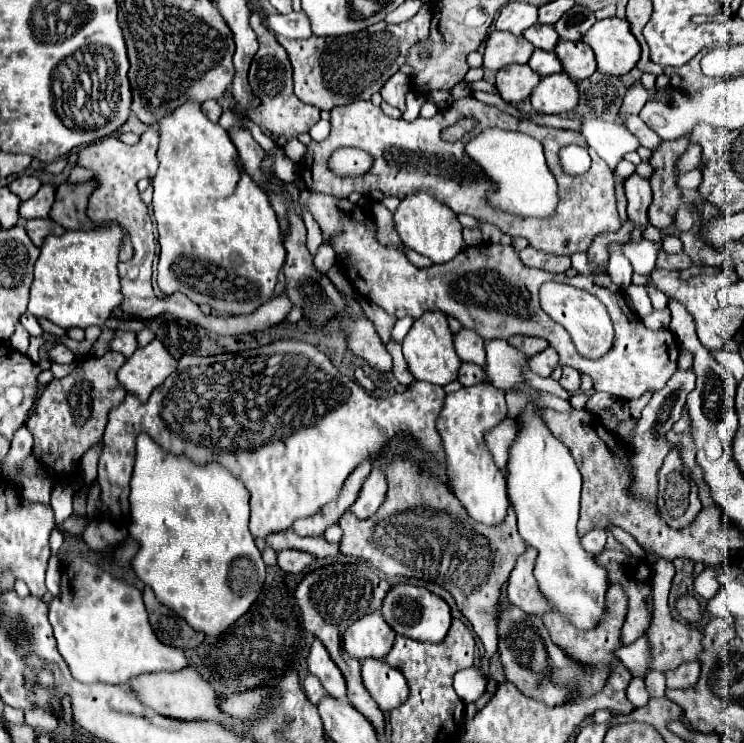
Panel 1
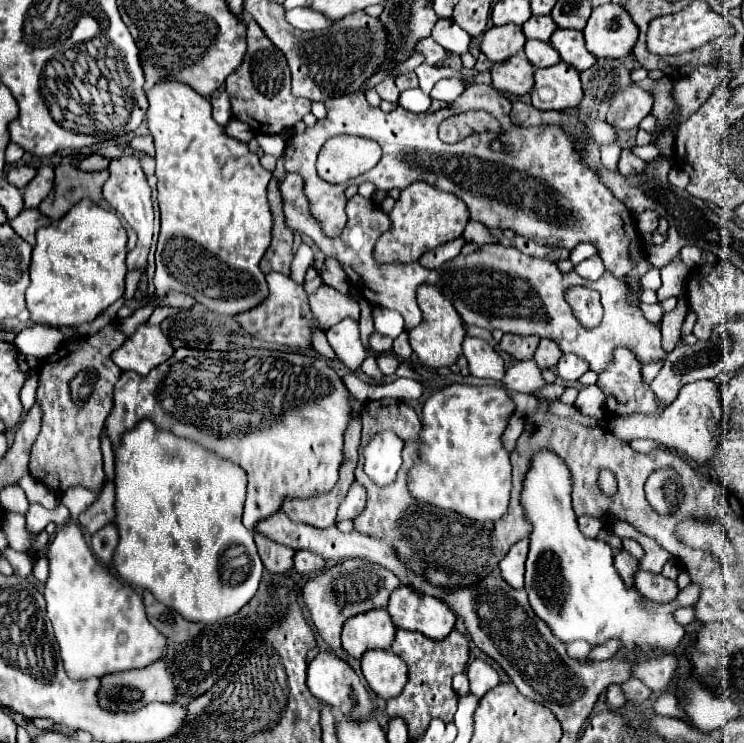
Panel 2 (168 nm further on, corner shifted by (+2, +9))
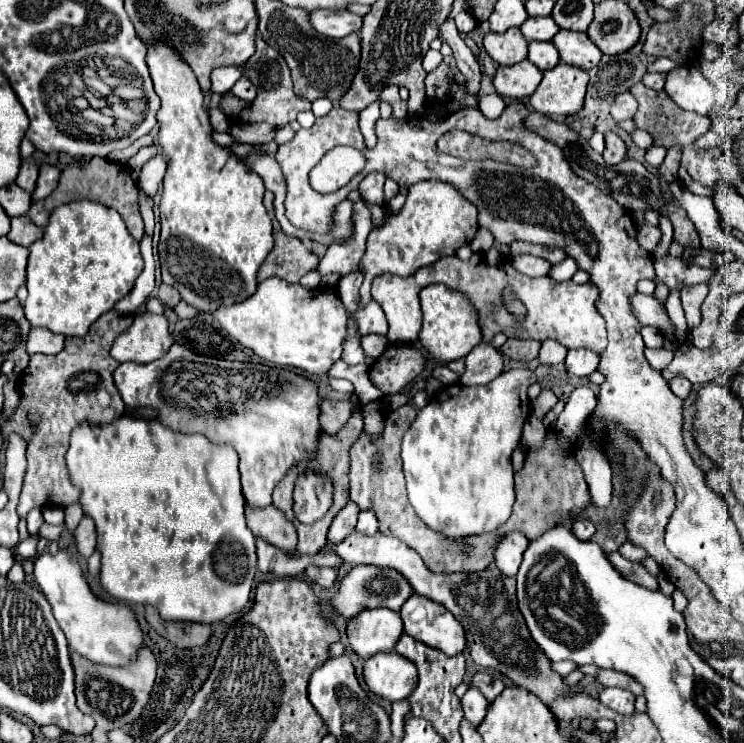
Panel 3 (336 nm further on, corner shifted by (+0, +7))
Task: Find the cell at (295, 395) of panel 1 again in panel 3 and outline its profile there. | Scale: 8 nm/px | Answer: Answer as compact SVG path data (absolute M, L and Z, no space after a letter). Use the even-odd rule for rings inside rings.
M174 343L170 351L148 365L124 363L114 371L114 383L126 407L152 407L158 411L158 421L172 431L200 433L216 445L230 445L240 457L242 493L248 505L268 507L272 505L272 491L284 479L292 465L306 459L314 459L318 451L320 427L320 403L316 381L298 375L290 367L268 367L262 363L244 363L216 359L190 351L184 345Z

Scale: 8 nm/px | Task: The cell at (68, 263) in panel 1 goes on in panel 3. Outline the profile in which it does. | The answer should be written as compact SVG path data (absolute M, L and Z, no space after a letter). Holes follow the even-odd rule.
M74 201L58 207L50 223L44 229L44 237L30 247L26 287L28 299L24 303L26 319L32 327L44 327L52 333L62 333L66 337L84 337L90 325L106 311L114 307L134 285L136 277L144 267L138 243L134 243L118 211L92 201Z

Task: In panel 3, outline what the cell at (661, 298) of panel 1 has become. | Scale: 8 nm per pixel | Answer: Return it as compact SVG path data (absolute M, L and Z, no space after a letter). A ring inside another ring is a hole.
M644 293L634 295L632 309L642 325L654 325L662 333L674 333L674 325L670 323L666 309L656 301L654 295L644 295Z

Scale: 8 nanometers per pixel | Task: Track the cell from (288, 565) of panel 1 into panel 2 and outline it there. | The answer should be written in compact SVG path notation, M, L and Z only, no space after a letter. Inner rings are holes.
M298 551L296 553L296 561L294 561L294 569L298 573L316 573L322 571L326 565L326 561L310 551Z

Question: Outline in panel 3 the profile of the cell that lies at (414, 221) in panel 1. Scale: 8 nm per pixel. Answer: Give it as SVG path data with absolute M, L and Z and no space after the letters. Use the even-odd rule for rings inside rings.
M420 181L412 185L400 213L388 215L386 223L380 229L372 229L368 235L368 247L360 261L360 271L364 273L360 288L362 306L372 299L370 289L374 277L382 273L408 277L416 269L436 263L444 255L454 255L458 247L468 245L478 231L476 215L476 207L448 183Z

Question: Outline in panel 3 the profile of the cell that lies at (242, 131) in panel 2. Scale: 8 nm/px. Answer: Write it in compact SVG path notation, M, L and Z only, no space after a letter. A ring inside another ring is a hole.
M212 111L210 113L210 121L212 121L214 131L222 131L222 133L228 133L230 131L230 121L228 121L228 117L224 113Z

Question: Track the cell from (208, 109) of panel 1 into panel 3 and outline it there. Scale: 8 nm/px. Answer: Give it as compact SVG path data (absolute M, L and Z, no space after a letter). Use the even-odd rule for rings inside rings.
M240 77L240 79L234 83L234 87L230 89L230 93L232 93L234 97L246 101L246 103L250 103L250 101L256 97L256 89L254 89L254 85L252 85L246 77Z

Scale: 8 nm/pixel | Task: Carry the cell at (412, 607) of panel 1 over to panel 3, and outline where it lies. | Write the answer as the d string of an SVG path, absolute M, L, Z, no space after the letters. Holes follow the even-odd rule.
M412 595L400 609L400 617L404 621L404 633L410 637L426 643L428 647L440 649L446 655L458 655L466 647L464 627L456 621L454 615L448 615L448 609L442 603L436 603L432 599L424 599L420 595Z

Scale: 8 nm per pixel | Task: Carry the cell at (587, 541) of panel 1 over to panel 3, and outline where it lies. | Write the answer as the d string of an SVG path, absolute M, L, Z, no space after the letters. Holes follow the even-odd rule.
M578 517L578 519L574 519L574 523L572 523L572 533L574 533L580 541L590 541L590 537L596 533L596 525L594 525L592 521L588 521L588 519Z

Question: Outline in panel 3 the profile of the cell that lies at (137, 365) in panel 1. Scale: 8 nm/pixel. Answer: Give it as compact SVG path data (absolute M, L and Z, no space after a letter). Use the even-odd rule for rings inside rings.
M140 311L132 327L114 341L110 353L118 363L152 363L166 355L172 343L166 317Z

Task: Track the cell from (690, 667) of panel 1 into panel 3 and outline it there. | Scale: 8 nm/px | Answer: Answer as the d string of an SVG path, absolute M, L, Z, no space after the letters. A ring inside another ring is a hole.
M602 669L598 673L598 681L604 687L622 687L622 689L630 689L634 695L644 695L644 687L640 687L640 683L636 683L636 679L632 679L630 675L624 675L622 671L612 671L612 669Z

